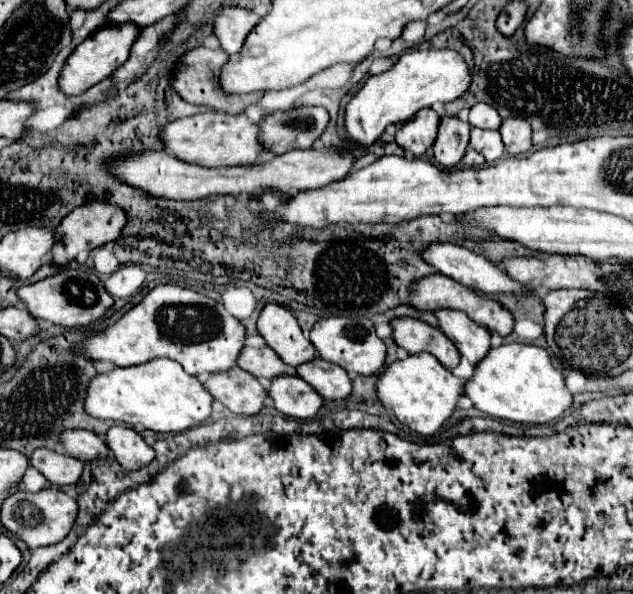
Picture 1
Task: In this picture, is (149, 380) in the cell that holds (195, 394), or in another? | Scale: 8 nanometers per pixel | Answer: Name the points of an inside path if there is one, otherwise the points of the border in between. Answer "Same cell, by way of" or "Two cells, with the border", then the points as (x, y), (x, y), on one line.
Same cell, by way of (172, 387)

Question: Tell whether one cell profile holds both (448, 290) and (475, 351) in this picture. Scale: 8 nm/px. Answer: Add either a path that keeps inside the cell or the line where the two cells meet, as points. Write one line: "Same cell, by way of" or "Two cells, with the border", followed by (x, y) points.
Two cells, with the border (433, 311), (437, 309), (461, 310), (462, 312), (465, 312), (474, 322), (476, 322), (478, 326), (483, 326), (489, 333), (491, 333)

